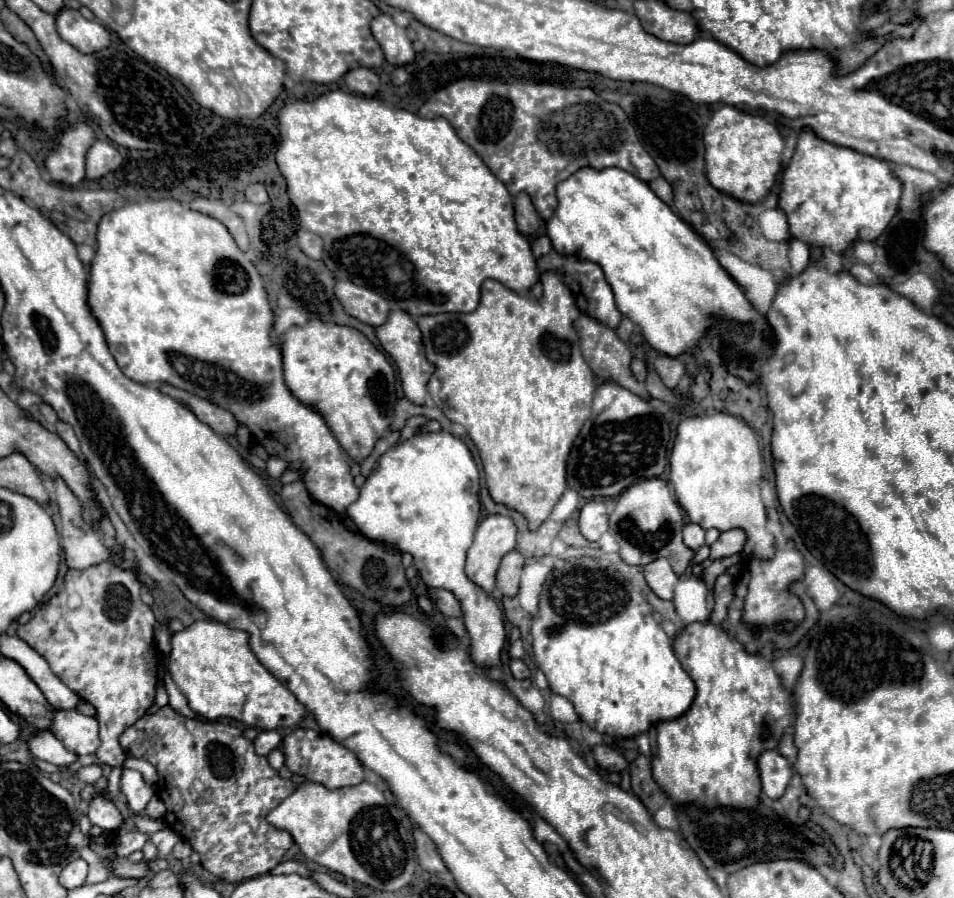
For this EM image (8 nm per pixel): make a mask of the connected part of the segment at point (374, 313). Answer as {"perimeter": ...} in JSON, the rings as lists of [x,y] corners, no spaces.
{"perimeter":[[[338,281],[334,291],[348,315],[372,327],[380,327],[386,323],[392,305],[376,291],[368,287],[358,287],[352,281]]]}

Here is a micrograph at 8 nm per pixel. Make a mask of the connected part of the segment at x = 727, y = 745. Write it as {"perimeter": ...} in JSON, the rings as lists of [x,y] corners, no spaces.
{"perimeter":[[[710,621],[688,623],[672,641],[672,647],[684,669],[690,673],[694,685],[700,687],[700,693],[696,693],[690,709],[684,715],[672,721],[658,721],[648,729],[654,749],[652,771],[656,783],[666,795],[672,797],[676,805],[696,803],[708,809],[716,805],[732,805],[738,809],[756,807],[762,789],[756,759],[762,751],[776,749],[784,729],[792,723],[792,691],[782,685],[782,679],[774,671],[772,661],[760,653],[744,651],[736,639]]]}

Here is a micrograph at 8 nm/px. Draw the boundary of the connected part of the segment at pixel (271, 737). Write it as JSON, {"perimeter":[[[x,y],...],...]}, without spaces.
{"perimeter":[[[262,731],[256,741],[254,741],[254,747],[256,747],[256,753],[258,755],[268,755],[272,749],[276,749],[282,741],[282,735],[278,731]]]}

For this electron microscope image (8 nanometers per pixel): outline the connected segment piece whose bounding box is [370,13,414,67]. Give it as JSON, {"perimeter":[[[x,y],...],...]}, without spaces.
{"perimeter":[[[378,15],[372,25],[372,35],[380,43],[384,57],[390,65],[408,65],[414,61],[412,41],[406,35],[404,27],[398,27],[390,15]]]}

